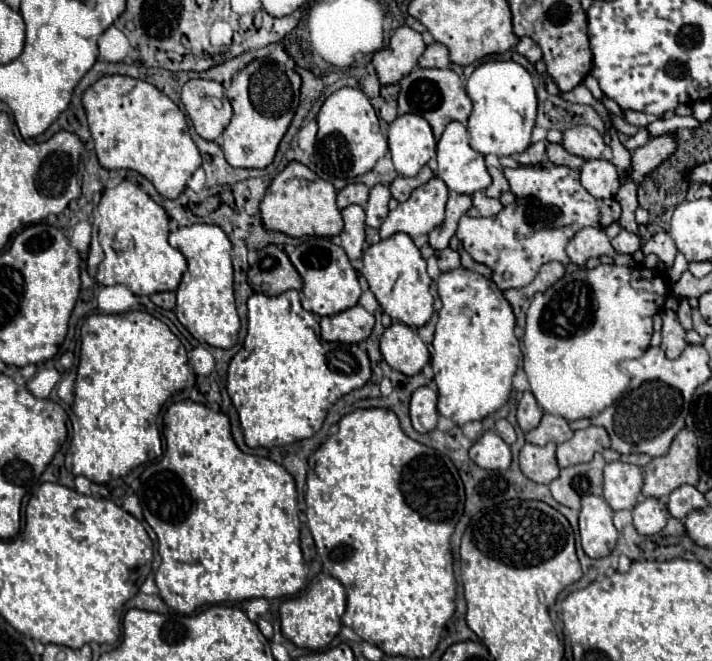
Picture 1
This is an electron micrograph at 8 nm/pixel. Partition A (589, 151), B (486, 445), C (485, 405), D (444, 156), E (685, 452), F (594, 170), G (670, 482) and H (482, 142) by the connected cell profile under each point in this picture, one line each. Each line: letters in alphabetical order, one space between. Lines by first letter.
A
B
C
D
E G
F
H

